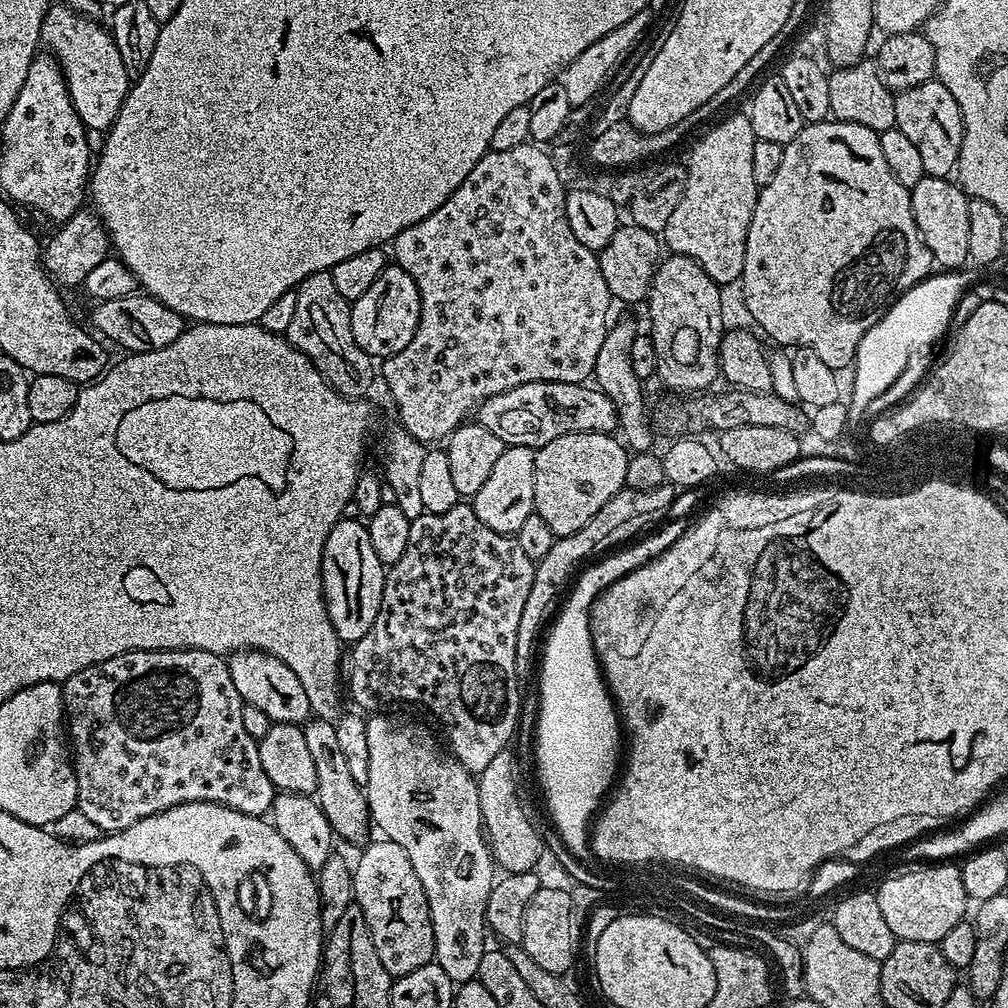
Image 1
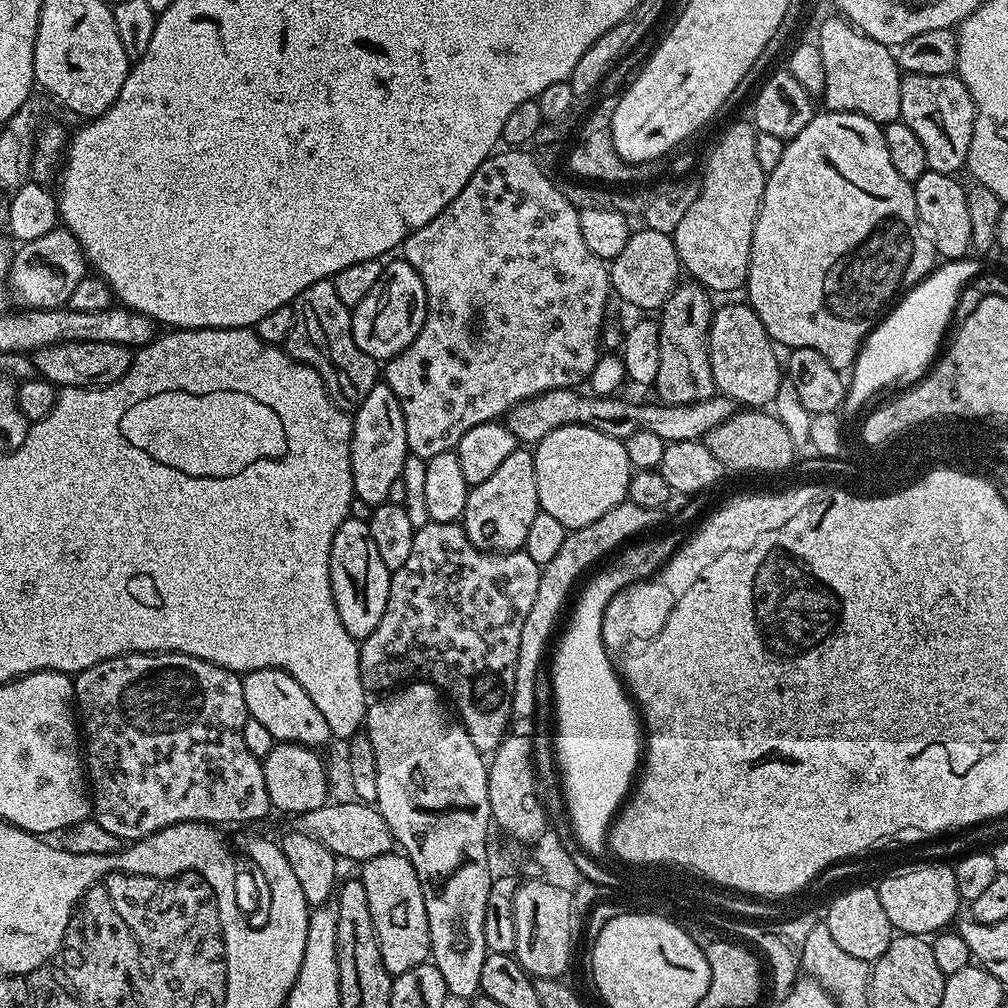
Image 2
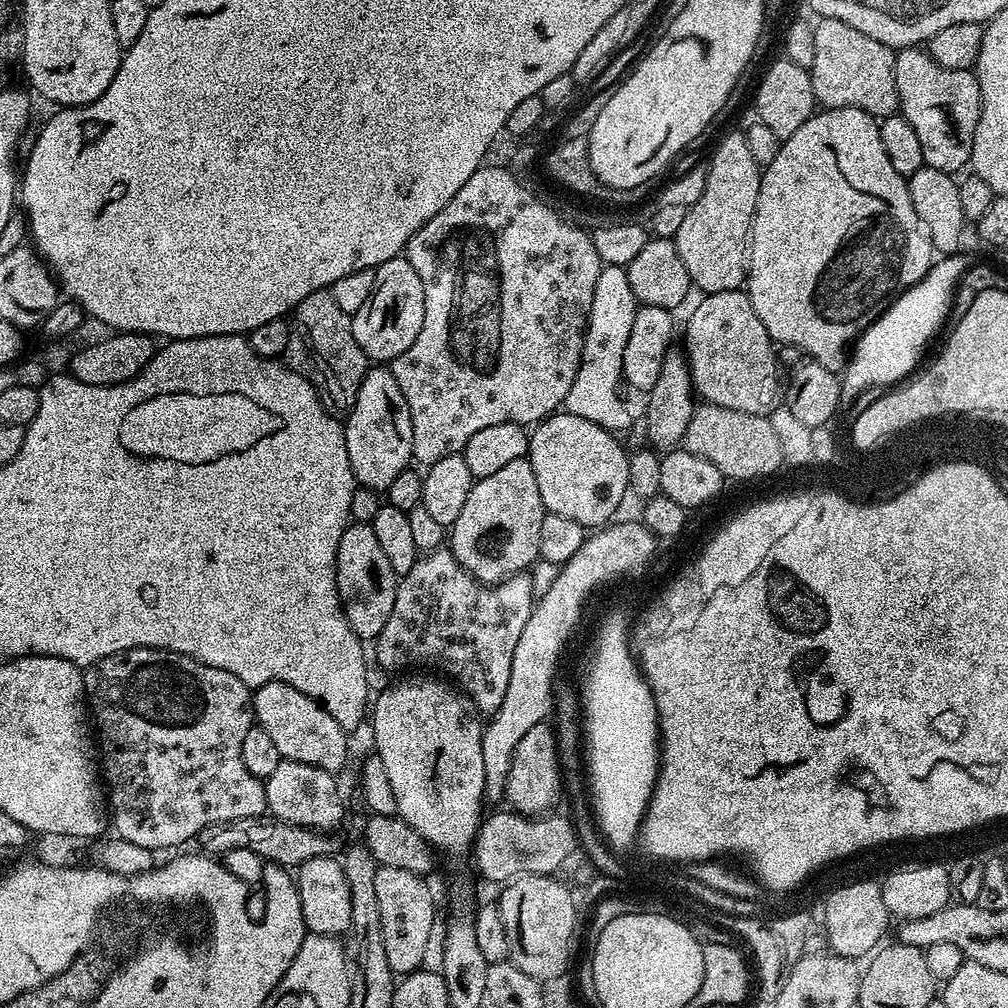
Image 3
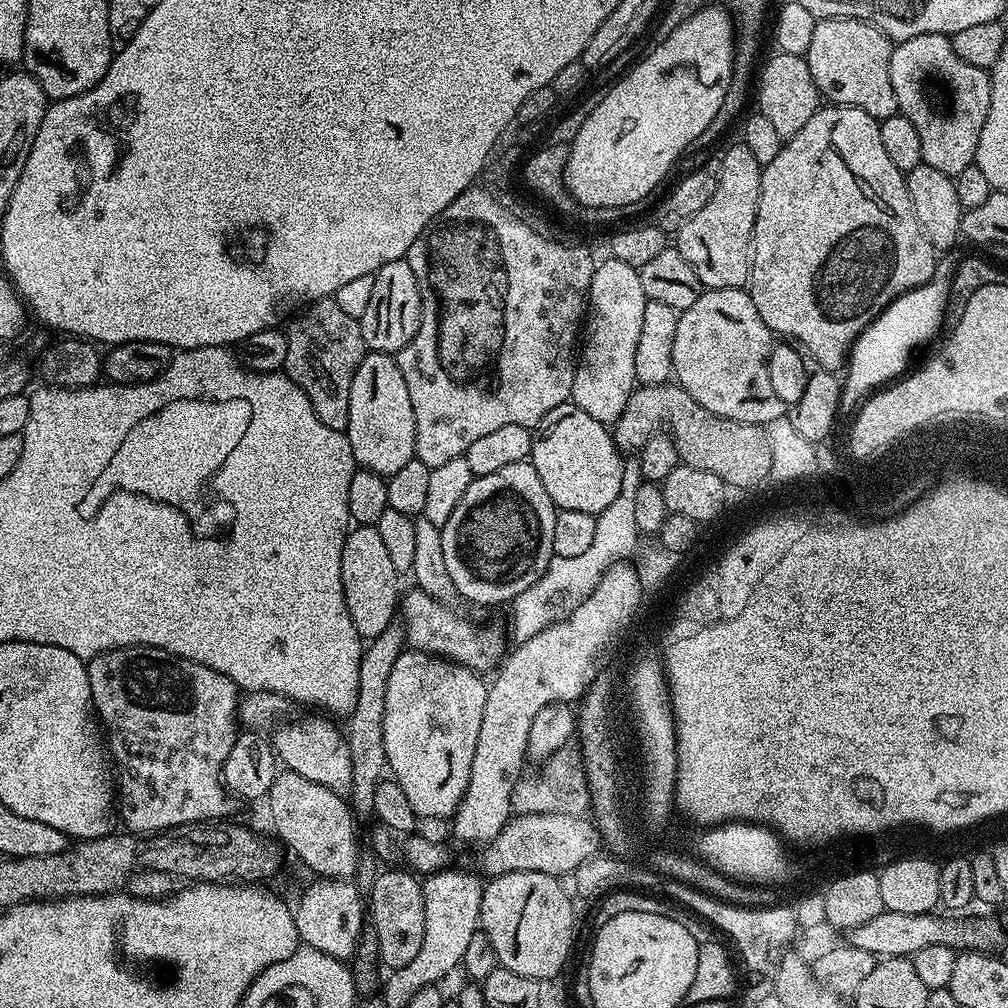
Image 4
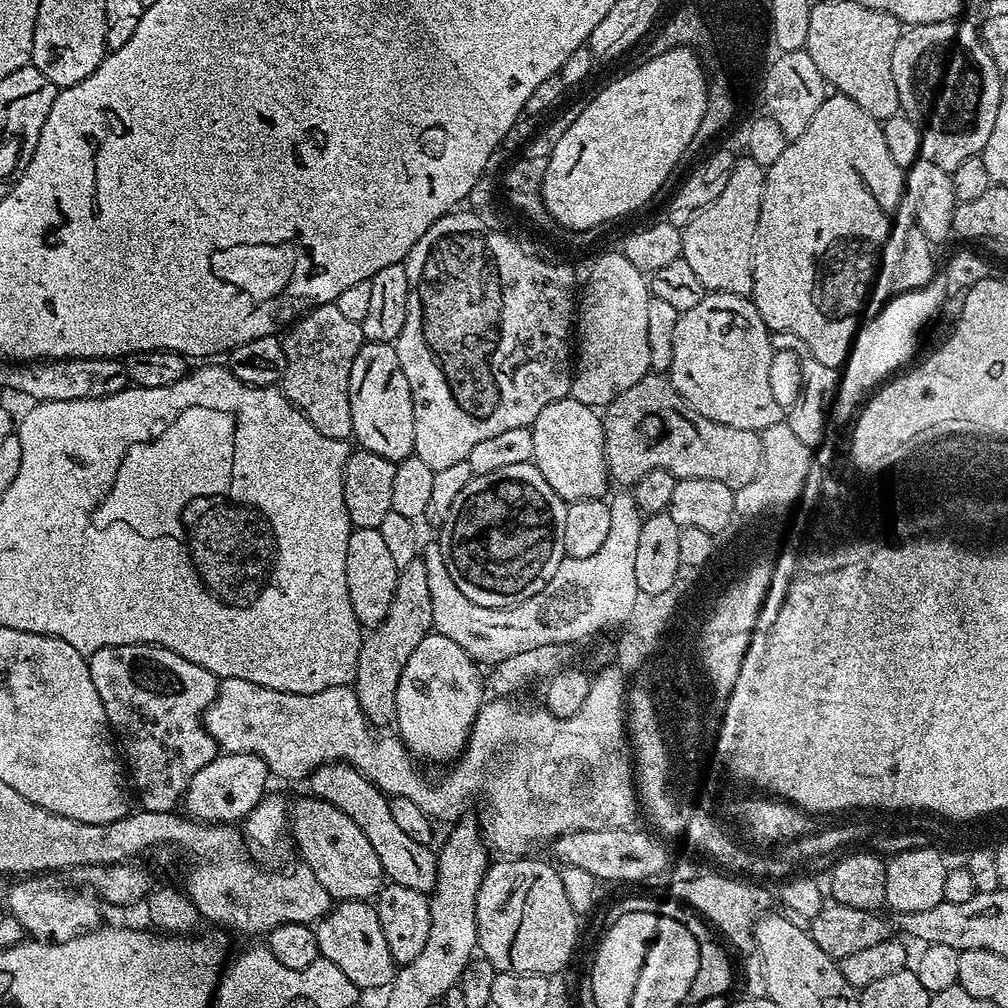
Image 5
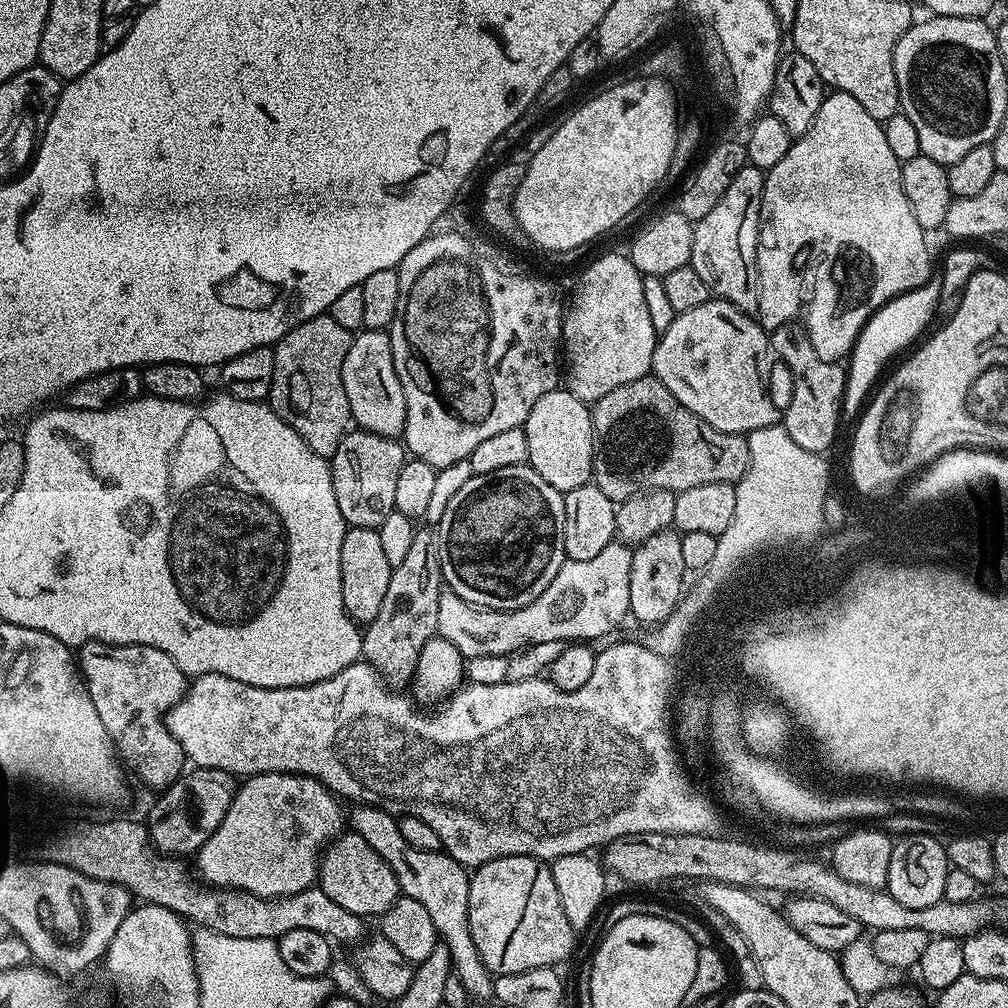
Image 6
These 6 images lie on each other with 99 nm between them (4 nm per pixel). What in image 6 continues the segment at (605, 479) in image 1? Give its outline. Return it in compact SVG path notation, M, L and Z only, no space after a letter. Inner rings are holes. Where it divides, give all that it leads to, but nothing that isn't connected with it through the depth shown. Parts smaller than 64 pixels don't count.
M557 390L542 394L522 427L526 434L528 463L550 486L566 493L593 479L592 457L596 454L596 445L592 439L592 413L589 405L574 398L572 392Z

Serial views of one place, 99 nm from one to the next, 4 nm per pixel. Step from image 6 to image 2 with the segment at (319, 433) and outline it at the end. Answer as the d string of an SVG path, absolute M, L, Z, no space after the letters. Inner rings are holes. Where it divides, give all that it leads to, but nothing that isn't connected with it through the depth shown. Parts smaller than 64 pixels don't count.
M331 279L306 286L294 301L294 330L286 345L288 355L310 366L322 378L328 397L346 413L355 413L378 383L378 362L354 342L352 312L338 298Z

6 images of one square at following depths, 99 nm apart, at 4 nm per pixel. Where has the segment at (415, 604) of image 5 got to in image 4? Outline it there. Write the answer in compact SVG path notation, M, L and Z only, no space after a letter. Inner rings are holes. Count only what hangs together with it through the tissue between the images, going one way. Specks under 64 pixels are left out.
M393 626L382 630L363 649L358 670L358 698L354 710L347 717L346 739L352 755L352 790L350 807L353 813L371 813L374 804L374 790L378 781L385 775L388 759L384 753L382 726L386 718L386 682L390 682L390 670L394 662L406 648L406 633L403 627Z

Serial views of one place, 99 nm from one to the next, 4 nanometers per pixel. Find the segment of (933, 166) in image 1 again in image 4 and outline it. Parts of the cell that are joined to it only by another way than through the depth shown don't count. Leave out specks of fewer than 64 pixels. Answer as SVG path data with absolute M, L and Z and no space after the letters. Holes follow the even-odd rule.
M922 34L909 40L901 40L892 49L890 58L890 86L894 86L899 115L914 122L918 138L922 138L922 161L942 170L942 174L955 177L973 164L978 150L978 138L982 138L982 126L986 126L986 114L990 110L991 75L985 69L972 66L952 49L947 36Z

